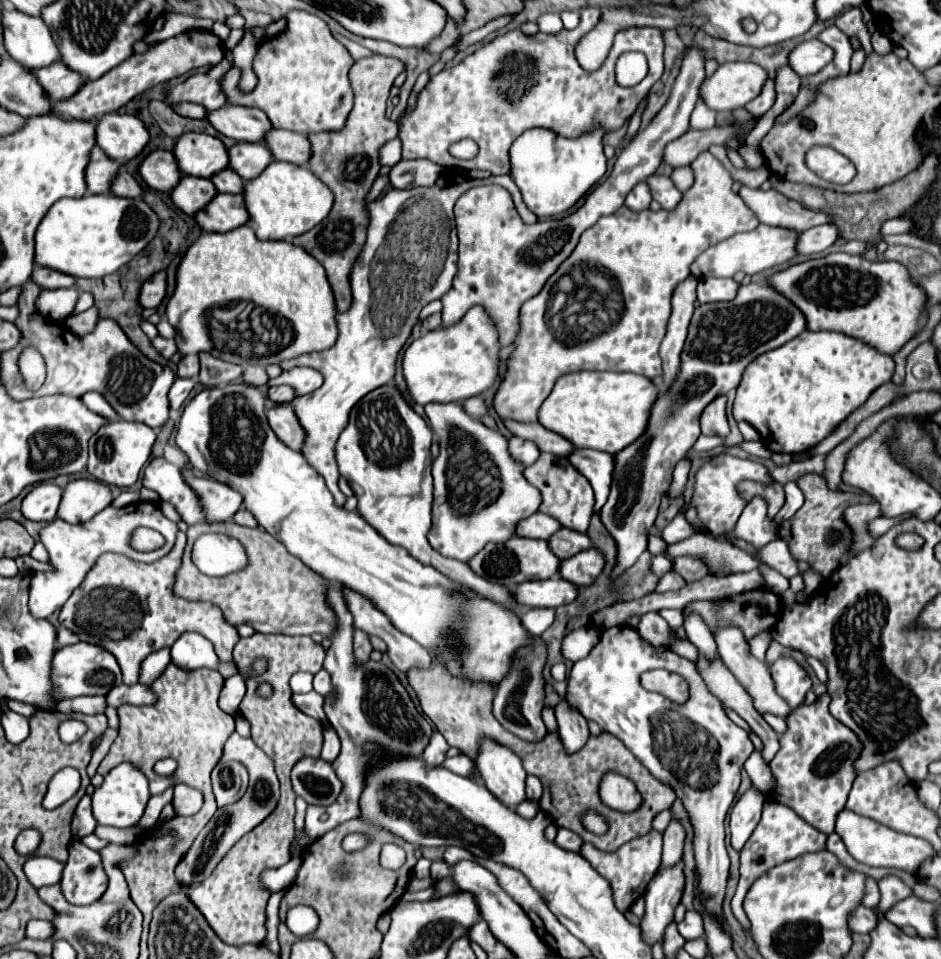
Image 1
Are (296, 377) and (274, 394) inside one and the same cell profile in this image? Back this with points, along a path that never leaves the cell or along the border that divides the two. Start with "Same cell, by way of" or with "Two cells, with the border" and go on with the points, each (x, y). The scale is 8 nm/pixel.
Two cells, with the border (268, 388), (279, 385), (292, 386), (292, 388), (296, 390), (297, 396)

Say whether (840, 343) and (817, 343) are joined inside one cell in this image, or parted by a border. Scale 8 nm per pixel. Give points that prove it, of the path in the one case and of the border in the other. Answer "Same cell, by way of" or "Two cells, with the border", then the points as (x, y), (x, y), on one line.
Same cell, by way of (828, 342)

